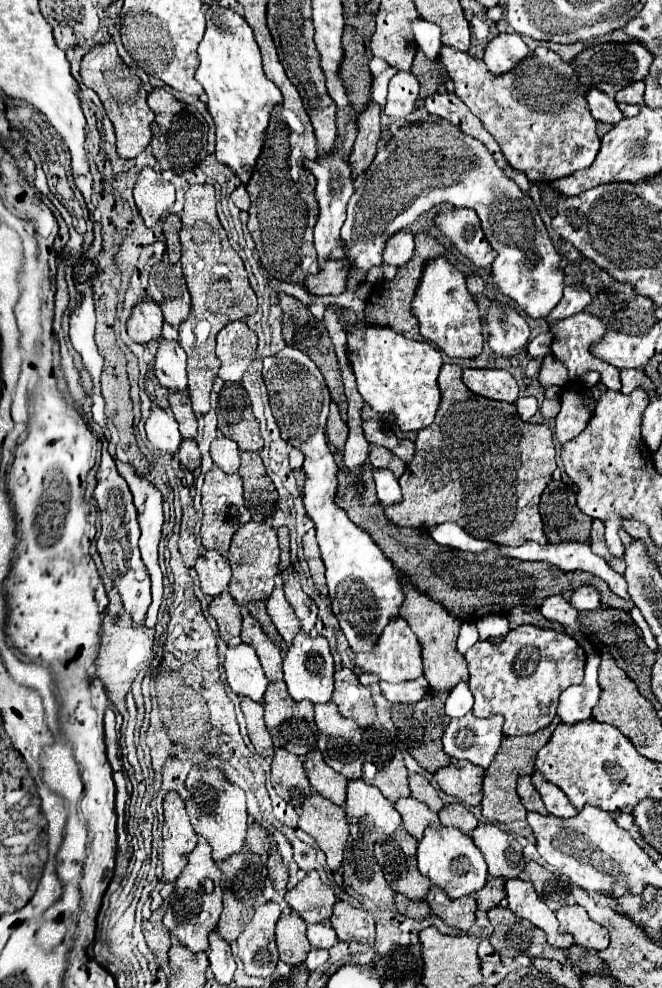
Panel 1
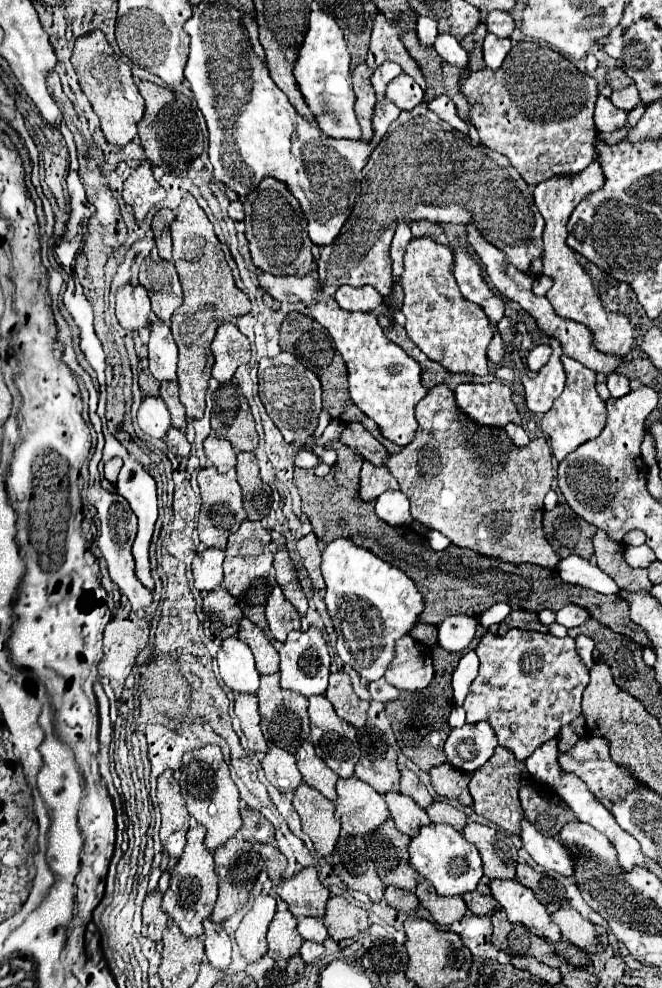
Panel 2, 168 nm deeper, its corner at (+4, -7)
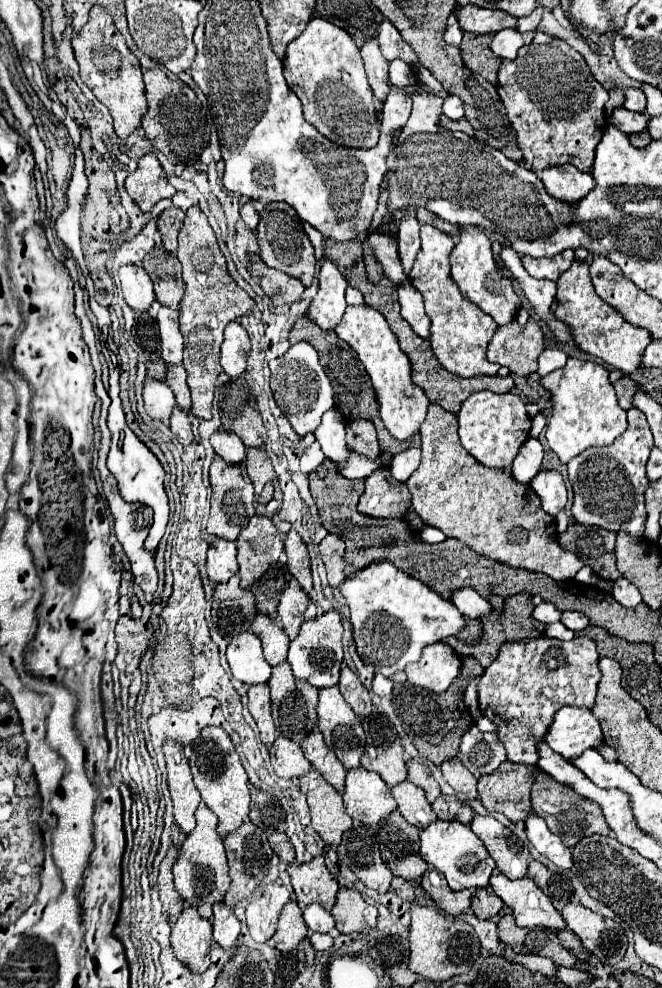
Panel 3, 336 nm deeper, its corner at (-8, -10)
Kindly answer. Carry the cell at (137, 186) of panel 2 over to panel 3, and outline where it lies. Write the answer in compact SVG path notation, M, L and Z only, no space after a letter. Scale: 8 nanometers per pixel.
M153 154L139 160L137 170L127 176L125 188L143 212L149 212L159 200L175 194L175 188L169 184L159 160Z

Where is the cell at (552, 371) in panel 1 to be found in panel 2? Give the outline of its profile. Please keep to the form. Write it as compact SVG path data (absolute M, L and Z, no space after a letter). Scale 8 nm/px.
M551 339L553 355L549 363L535 375L535 379L523 381L525 385L525 399L527 399L527 409L533 415L543 415L551 409L553 401L563 393L565 385L565 371L561 365L561 345Z

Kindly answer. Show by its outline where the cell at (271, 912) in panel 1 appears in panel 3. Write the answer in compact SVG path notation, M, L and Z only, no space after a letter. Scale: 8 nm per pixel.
M269 884L265 886L263 894L249 900L245 914L247 914L247 928L255 942L265 944L273 938L273 932L277 928L279 914L283 906L289 900L289 890L285 886Z

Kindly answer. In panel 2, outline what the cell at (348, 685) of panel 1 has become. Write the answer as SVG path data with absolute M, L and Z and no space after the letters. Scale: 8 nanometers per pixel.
M335 671L335 673L329 675L329 687L325 691L325 697L333 703L337 715L341 719L351 723L353 727L363 727L365 725L369 703L361 701L355 695L355 691L351 687L351 679L349 679L347 673Z

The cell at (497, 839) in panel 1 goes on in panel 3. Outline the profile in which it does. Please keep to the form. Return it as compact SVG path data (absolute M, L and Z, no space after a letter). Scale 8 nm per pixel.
M475 816L471 830L483 840L487 852L507 878L523 878L529 864L529 848L493 816Z

